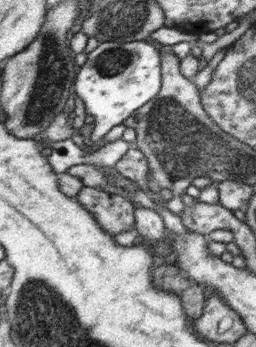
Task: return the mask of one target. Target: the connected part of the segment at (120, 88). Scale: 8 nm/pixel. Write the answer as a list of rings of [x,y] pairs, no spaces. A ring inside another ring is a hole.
[[[147,40],[115,43],[99,42],[90,52],[73,83],[74,96],[81,99],[85,114],[93,118],[91,142],[99,142],[115,125],[131,118],[134,113],[151,102],[160,93],[162,86],[162,65],[157,51],[147,45]]]

